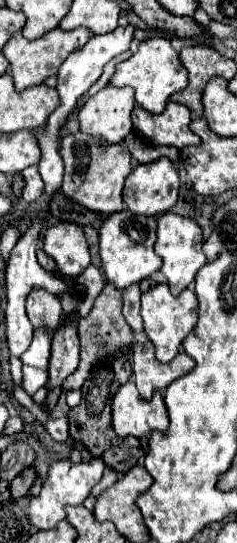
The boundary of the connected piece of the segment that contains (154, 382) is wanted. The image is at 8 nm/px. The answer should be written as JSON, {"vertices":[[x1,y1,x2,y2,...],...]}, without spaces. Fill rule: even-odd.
{"vertices":[[149,340,133,346,131,364,137,390,145,400,149,400,155,390,163,392,173,380,189,374,195,366,195,362,185,352,179,352,177,358,173,358,173,362,161,364,155,358,155,348]]}

